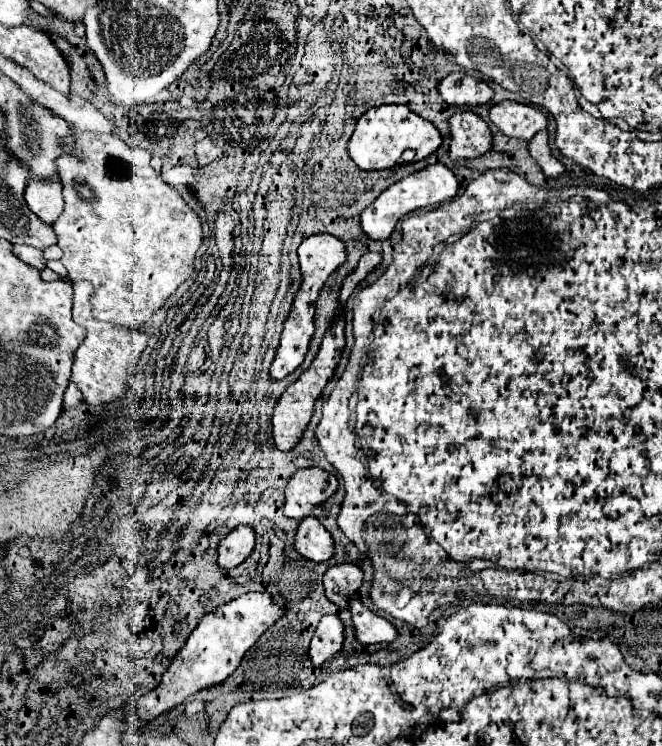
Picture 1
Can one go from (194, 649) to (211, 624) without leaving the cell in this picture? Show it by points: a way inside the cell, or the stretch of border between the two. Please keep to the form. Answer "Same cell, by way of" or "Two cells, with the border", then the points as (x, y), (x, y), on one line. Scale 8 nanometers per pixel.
Same cell, by way of (198, 637)

